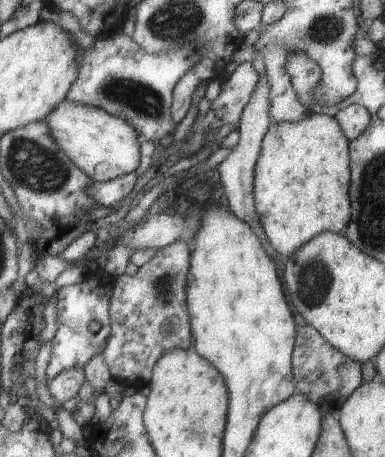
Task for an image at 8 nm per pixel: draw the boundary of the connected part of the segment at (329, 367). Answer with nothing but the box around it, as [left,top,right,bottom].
[291,324,364,411]

